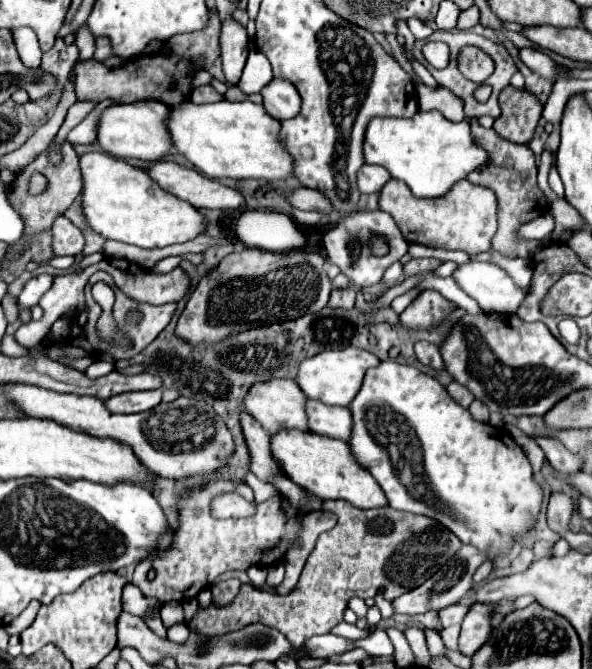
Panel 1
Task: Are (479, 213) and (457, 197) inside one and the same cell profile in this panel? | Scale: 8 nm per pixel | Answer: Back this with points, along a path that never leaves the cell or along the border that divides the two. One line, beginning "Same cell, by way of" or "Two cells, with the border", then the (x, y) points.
Same cell, by way of (471, 201)

